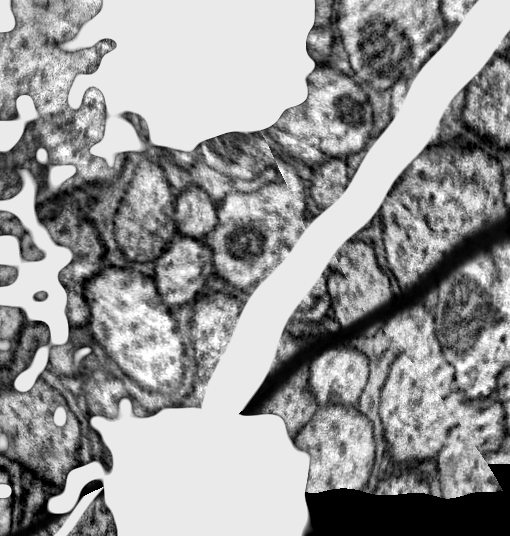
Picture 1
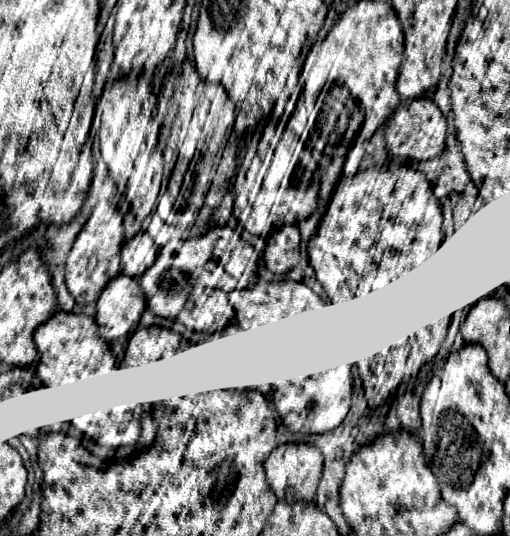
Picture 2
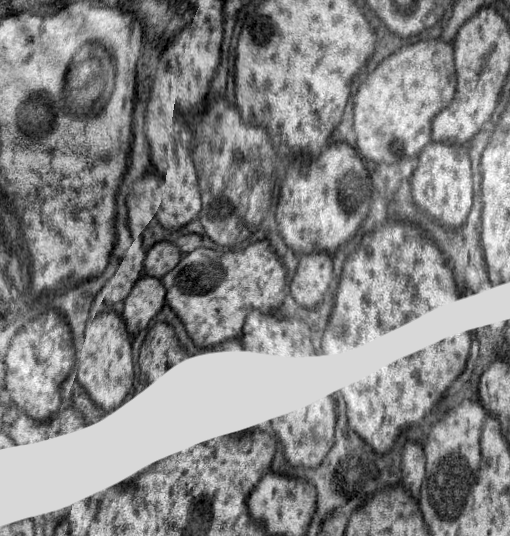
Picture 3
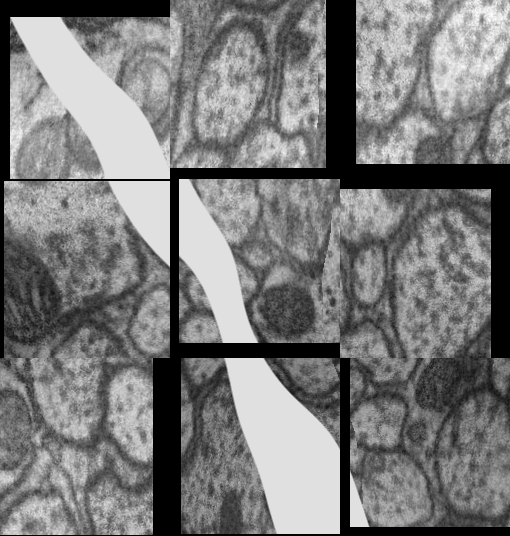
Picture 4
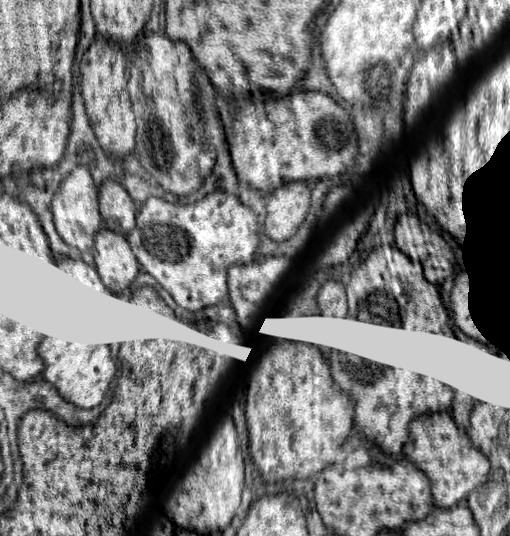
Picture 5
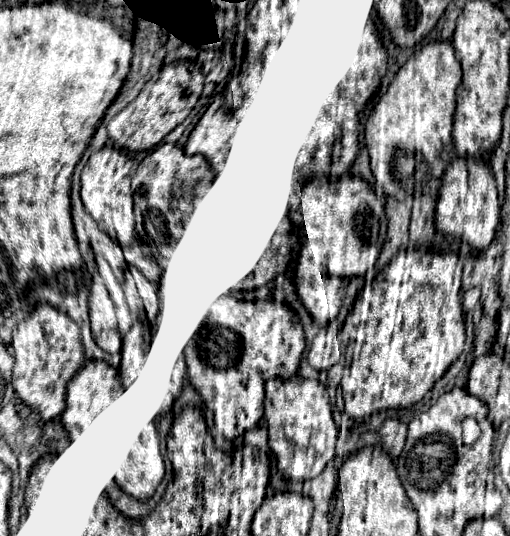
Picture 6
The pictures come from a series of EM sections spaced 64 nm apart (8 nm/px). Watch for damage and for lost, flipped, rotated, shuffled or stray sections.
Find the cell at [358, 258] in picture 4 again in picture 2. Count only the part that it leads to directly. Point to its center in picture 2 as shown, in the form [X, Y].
[283, 253]

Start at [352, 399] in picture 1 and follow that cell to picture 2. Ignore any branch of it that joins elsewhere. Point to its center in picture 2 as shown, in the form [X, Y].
[292, 471]

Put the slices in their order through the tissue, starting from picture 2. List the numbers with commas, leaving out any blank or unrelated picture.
2, 1, 6, 5, 3, 4

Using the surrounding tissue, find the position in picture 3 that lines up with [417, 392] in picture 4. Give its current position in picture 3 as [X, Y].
[328, 479]

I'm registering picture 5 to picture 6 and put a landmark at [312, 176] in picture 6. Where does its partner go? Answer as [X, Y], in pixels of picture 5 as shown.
[249, 87]

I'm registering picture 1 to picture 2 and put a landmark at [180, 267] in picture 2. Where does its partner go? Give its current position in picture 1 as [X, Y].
[247, 226]

